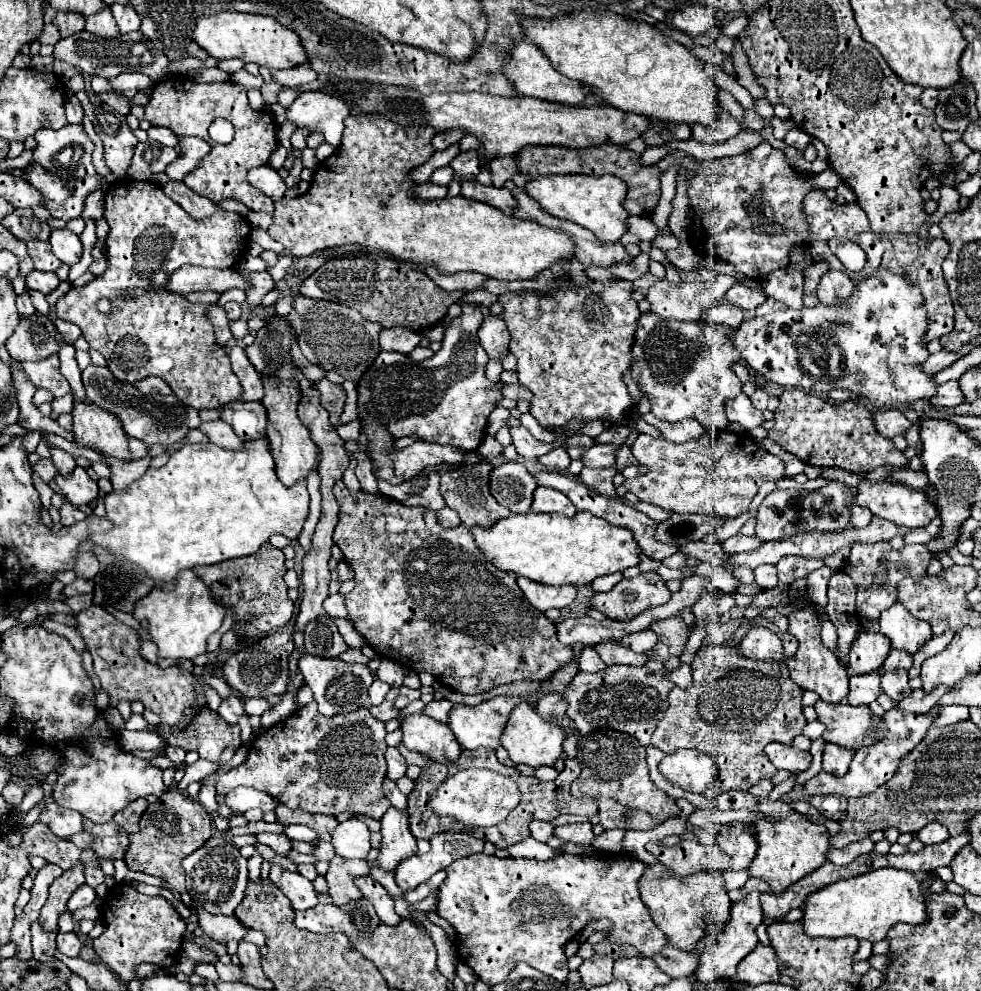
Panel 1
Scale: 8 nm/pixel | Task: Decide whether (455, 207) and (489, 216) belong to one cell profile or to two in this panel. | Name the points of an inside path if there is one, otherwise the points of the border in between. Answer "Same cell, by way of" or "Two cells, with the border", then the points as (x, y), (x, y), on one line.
Same cell, by way of (480, 216)

